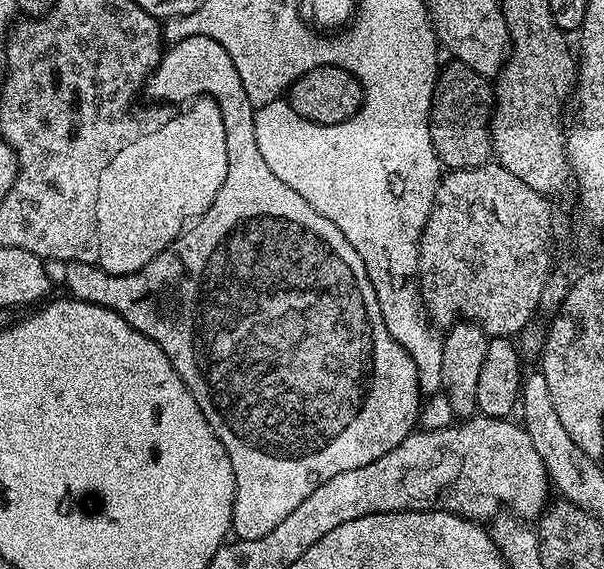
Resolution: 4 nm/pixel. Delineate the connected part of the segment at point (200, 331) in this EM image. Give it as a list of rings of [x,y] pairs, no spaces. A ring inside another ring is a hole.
[[[194,35],[165,48],[158,67],[146,82],[146,93],[156,103],[187,102],[201,95],[215,99],[222,111],[222,123],[226,127],[226,179],[209,209],[140,270],[132,274],[108,274],[90,263],[69,261],[63,266],[64,281],[72,292],[69,294],[75,300],[105,305],[110,311],[122,315],[122,319],[126,319],[130,327],[162,347],[174,371],[178,371],[182,383],[186,383],[190,395],[194,395],[202,415],[206,415],[214,435],[218,435],[222,447],[226,447],[226,455],[230,455],[236,484],[231,532],[242,541],[262,539],[262,535],[270,535],[270,531],[274,531],[274,527],[278,527],[278,523],[282,523],[282,519],[286,519],[286,515],[290,515],[290,511],[294,511],[294,507],[298,507],[298,503],[302,503],[306,495],[326,483],[326,479],[334,479],[334,475],[342,475],[342,471],[354,471],[354,467],[366,467],[366,463],[374,463],[374,459],[398,447],[398,443],[402,443],[402,439],[406,439],[417,428],[416,416],[420,413],[420,397],[422,398],[418,371],[408,352],[392,338],[390,331],[386,331],[374,287],[366,275],[362,259],[358,259],[358,251],[350,247],[346,235],[342,235],[334,222],[326,219],[326,215],[314,211],[314,207],[310,207],[310,203],[306,203],[306,199],[302,199],[298,191],[286,187],[286,183],[282,183],[282,179],[278,179],[278,175],[274,175],[274,171],[266,167],[266,159],[262,159],[262,151],[258,151],[258,143],[254,139],[256,109],[246,95],[234,60],[227,54],[225,47],[222,47],[222,43],[206,35]]]

